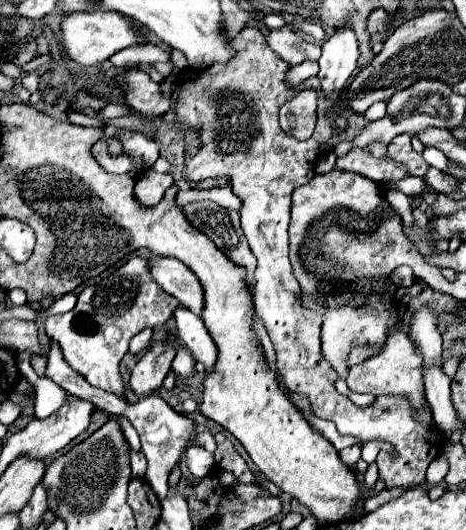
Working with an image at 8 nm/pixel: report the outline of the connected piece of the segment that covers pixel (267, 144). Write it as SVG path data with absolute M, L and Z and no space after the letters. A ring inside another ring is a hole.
M259 27L241 29L233 39L231 49L233 57L227 63L213 63L203 71L185 69L179 75L181 81L175 101L175 121L195 129L201 139L201 149L187 163L187 177L191 181L201 181L223 173L227 175L233 193L241 199L241 227L253 255L257 257L253 291L255 311L265 321L269 339L275 345L277 367L287 389L305 393L311 399L315 415L333 421L341 435L357 437L361 447L371 439L393 443L399 459L391 461L387 453L380 452L376 461L379 479L385 481L387 489L397 485L423 485L425 471L435 459L437 449L443 447L445 439L441 433L437 435L435 425L429 427L415 419L415 409L405 395L381 395L367 407L347 405L347 397L337 393L333 387L333 367L321 357L321 317L313 317L313 313L305 313L305 309L301 309L301 291L291 273L287 241L291 191L309 183L315 175L318 157L325 154L321 149L331 149L328 142L335 133L331 119L333 101L323 93L317 77L309 77L297 87L289 87L287 71L291 67L269 49ZM305 87L317 89L317 127L309 140L297 141L281 131L277 113L289 97Z

